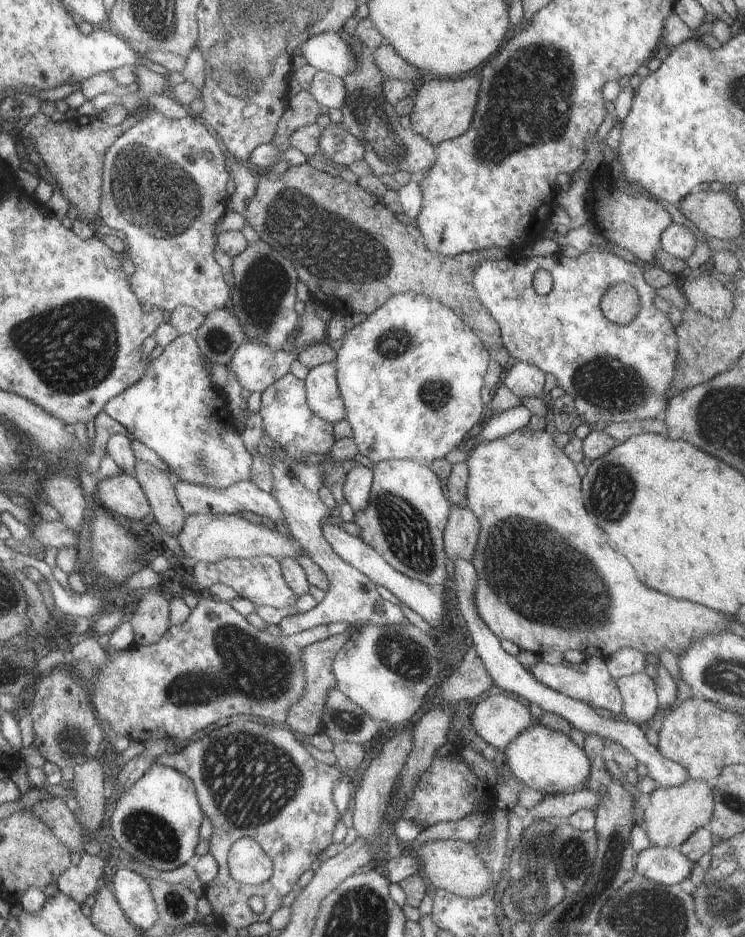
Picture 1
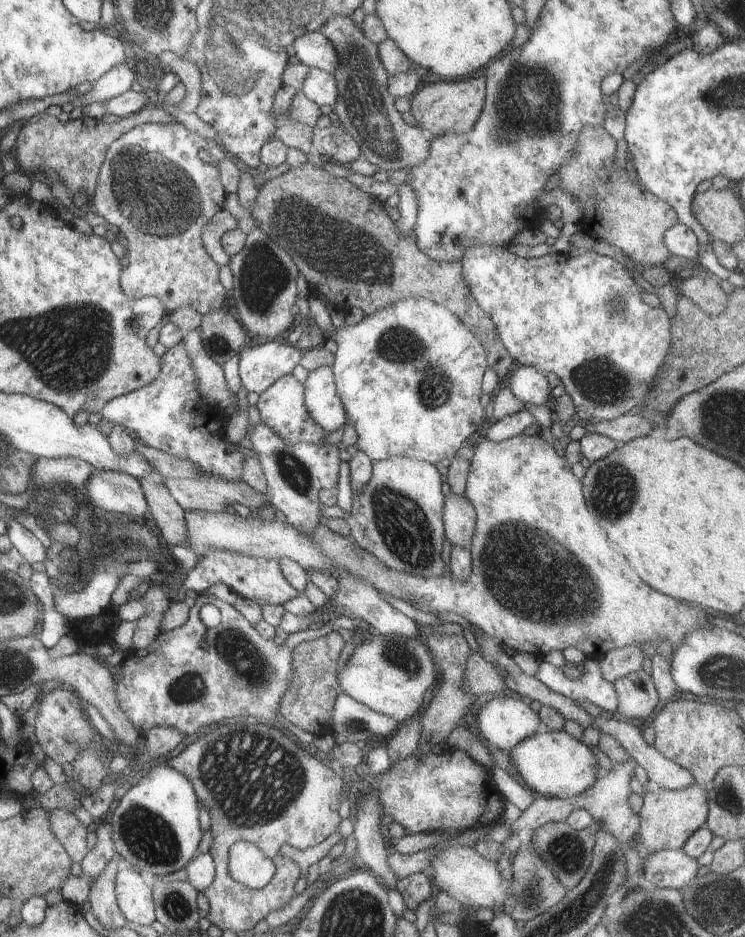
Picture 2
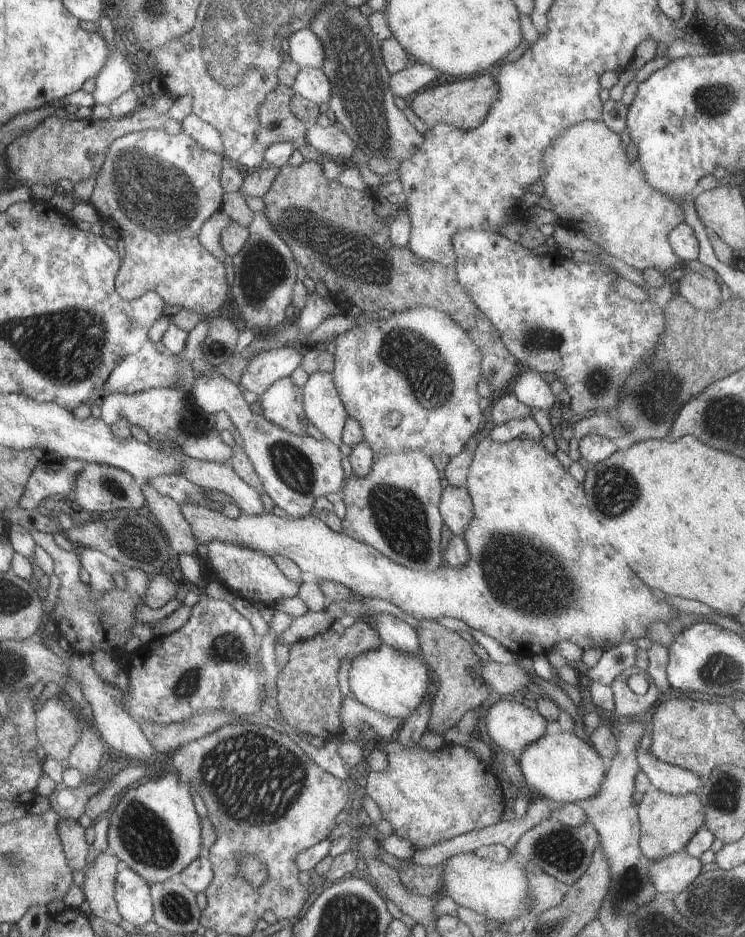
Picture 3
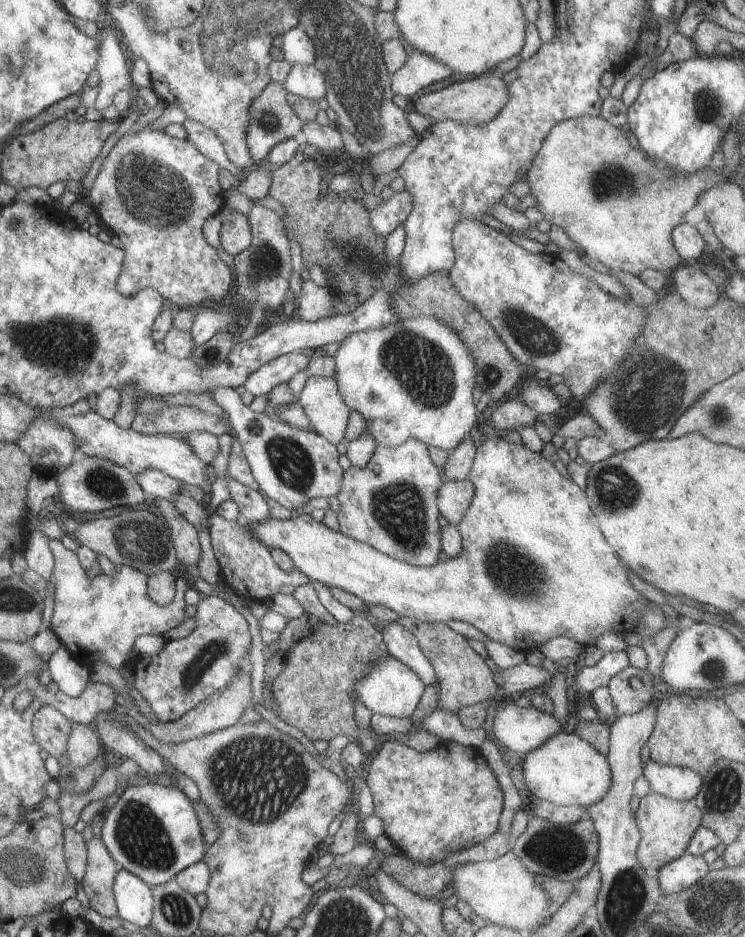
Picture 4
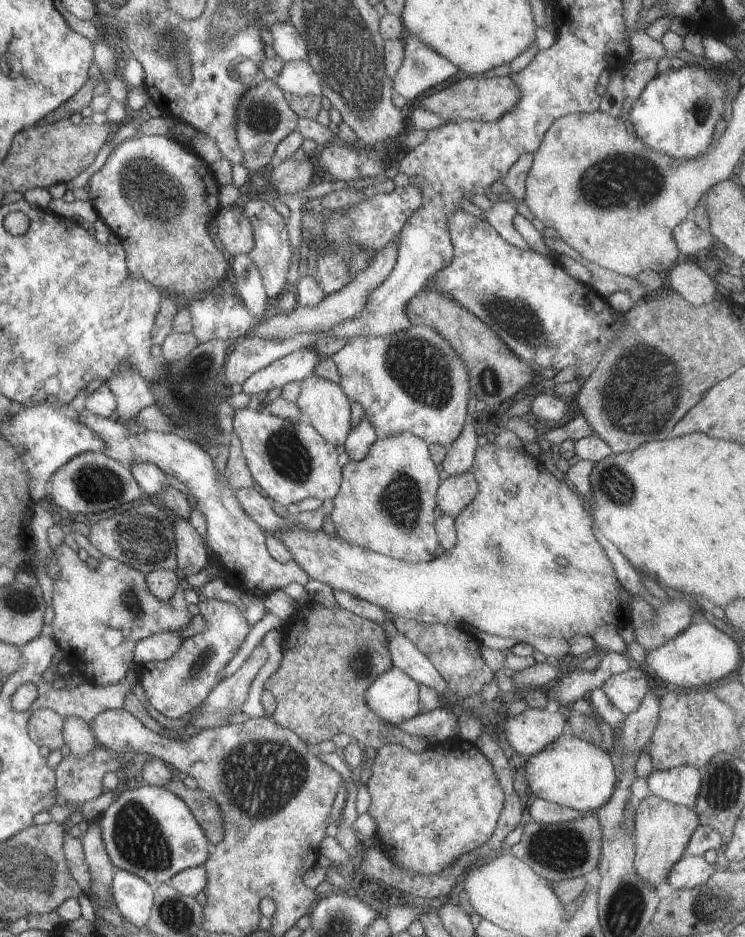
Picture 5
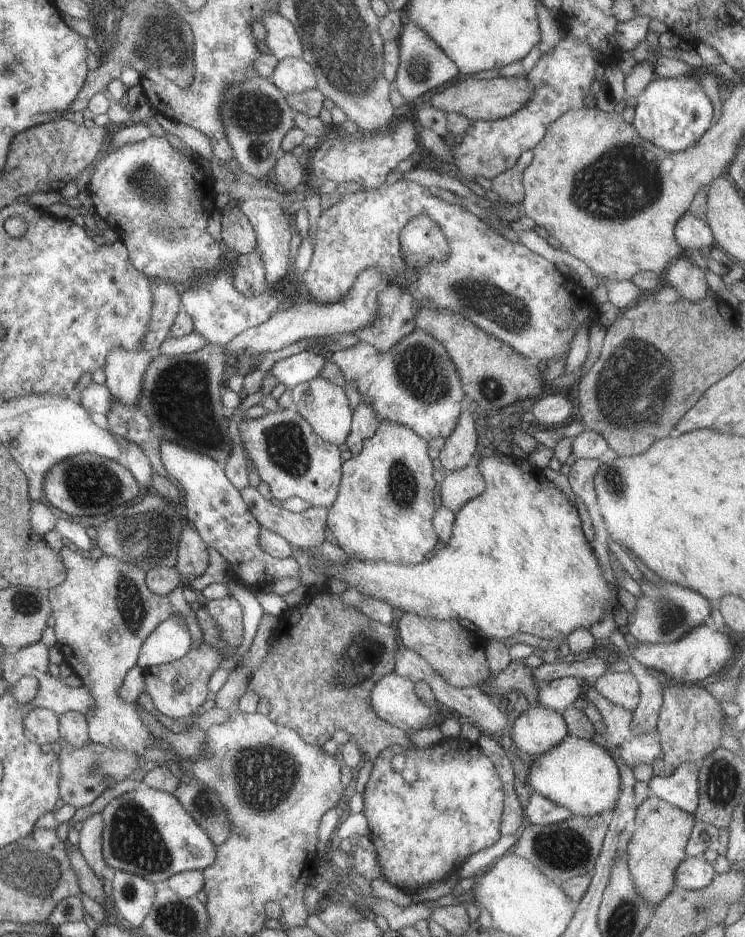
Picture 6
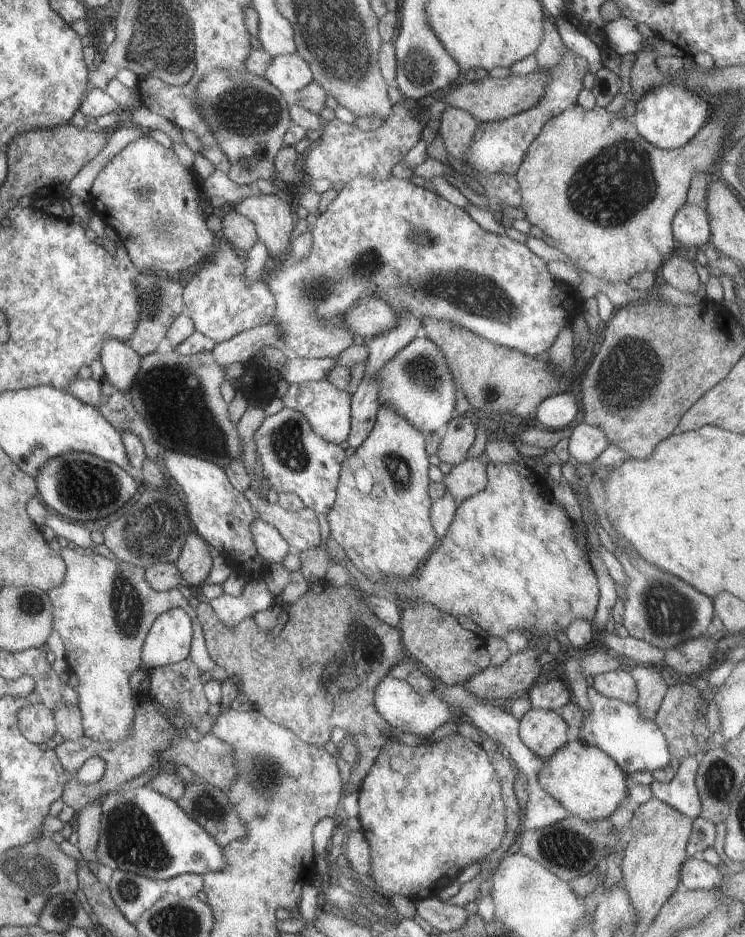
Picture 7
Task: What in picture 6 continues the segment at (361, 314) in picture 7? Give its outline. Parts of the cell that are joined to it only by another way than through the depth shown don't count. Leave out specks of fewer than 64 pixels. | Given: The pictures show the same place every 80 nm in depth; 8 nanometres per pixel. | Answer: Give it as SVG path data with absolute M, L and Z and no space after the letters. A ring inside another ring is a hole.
M378 265L367 266L361 270L352 285L350 292L333 303L318 301L298 301L287 307L280 307L272 316L269 316L262 324L242 331L233 340L224 345L225 356L230 362L244 352L268 353L282 350L285 346L300 340L301 338L320 338L342 334L353 333L356 329L364 328L371 323L377 315L378 303L377 293L389 283L389 278L381 271Z

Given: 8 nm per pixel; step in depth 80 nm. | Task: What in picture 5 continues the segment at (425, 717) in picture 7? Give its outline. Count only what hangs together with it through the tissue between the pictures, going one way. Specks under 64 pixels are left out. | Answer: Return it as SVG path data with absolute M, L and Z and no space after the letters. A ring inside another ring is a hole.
M396 665L372 681L364 698L376 716L393 725L407 721L420 713L418 684Z

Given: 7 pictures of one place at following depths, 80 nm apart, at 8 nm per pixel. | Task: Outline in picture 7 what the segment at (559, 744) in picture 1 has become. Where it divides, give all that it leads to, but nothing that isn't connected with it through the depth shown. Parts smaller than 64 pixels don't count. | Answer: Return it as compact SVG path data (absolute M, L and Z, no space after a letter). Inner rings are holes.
M578 739L569 741L562 750L544 760L538 780L570 816L584 821L609 819L630 790L630 779L606 752Z

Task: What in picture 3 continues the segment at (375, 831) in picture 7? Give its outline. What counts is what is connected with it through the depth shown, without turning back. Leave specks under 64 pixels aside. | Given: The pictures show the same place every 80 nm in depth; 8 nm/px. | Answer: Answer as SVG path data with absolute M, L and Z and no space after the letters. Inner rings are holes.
M393 741L382 749L386 753L388 767L368 774L365 782L367 794L380 806L383 818L393 826L397 836L412 841L415 850L426 849L437 842L468 831L479 831L501 821L506 806L503 788L493 768L478 760L468 747L445 744L440 750L429 751L420 746L405 749Z

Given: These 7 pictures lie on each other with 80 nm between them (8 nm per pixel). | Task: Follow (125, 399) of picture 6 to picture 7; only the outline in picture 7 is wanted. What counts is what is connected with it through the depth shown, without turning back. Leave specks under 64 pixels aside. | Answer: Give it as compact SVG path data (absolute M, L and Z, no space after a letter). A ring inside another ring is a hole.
M108 338L104 342L103 351L100 354L104 367L104 378L110 386L130 392L132 380L136 380L140 372L140 357L127 343L120 342L116 338Z

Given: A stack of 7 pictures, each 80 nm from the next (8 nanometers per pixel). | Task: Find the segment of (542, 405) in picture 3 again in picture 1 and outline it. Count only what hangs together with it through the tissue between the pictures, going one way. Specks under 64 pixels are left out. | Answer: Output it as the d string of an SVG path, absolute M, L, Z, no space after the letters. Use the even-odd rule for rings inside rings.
M519 361L507 370L503 384L520 398L541 397L546 375L537 366Z

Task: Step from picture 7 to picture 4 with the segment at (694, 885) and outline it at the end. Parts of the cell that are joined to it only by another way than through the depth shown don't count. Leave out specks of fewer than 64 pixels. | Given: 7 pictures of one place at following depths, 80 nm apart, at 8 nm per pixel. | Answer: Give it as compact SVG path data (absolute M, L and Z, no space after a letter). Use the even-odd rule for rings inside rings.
M687 855L675 858L655 873L664 895L686 890L708 874L708 863L703 856Z

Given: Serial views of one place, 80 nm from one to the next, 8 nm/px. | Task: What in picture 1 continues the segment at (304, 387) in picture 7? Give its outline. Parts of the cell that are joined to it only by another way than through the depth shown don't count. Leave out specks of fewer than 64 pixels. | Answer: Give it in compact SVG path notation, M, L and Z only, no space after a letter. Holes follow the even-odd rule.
M335 361L309 369L305 382L308 406L318 417L334 424L346 418L337 381Z

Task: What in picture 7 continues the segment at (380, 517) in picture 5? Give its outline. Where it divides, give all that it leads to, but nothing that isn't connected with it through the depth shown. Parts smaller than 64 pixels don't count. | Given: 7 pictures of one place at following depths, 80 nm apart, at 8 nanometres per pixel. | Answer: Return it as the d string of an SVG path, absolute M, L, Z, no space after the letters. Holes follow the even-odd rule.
M380 405L368 439L353 456L348 456L341 463L337 498L327 514L330 533L344 549L346 557L372 583L412 577L428 558L430 550L437 549L438 539L430 520L430 462L425 450L425 436L396 410Z

